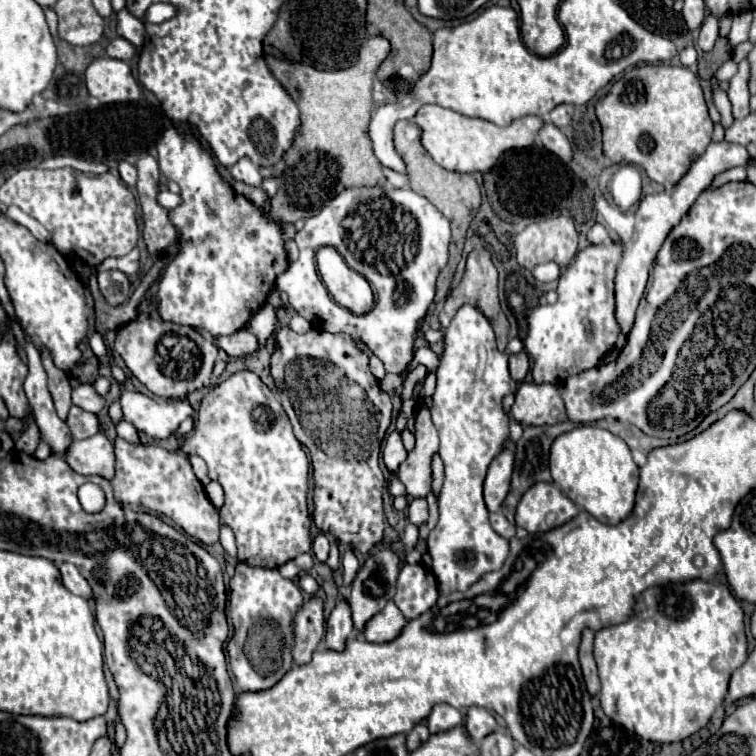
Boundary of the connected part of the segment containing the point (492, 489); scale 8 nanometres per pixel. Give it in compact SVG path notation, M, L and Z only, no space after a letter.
M503 450L489 464L487 478L483 484L483 496L489 512L497 512L503 498L507 496L511 472L513 472L513 450Z

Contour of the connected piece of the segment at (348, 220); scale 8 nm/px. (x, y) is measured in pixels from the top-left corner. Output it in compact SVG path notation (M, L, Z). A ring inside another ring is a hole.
M347 188L323 206L319 214L305 220L303 230L295 236L299 258L277 276L275 288L287 294L291 308L309 320L313 328L359 336L371 352L379 356L387 372L403 374L413 360L417 326L435 298L437 274L447 264L449 238L449 220L411 188ZM323 246L333 246L341 256L351 256L351 268L363 274L371 284L377 300L367 314L357 316L347 308L341 308L327 294L327 288L317 274L315 260L317 250ZM405 276L407 280L413 278L415 284L405 282L403 294L399 280L405 280Z

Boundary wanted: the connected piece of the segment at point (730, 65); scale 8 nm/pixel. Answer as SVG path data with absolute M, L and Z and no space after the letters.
M732 59L724 63L715 73L720 81L729 81L738 70L738 65Z

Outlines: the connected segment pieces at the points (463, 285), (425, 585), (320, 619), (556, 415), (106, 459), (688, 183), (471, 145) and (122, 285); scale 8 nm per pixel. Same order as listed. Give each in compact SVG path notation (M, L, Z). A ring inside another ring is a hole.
M473 250L467 258L467 272L463 274L463 280L459 282L459 286L455 290L449 292L447 300L445 300L445 306L443 310L439 312L439 324L443 328L449 326L451 318L455 316L455 312L463 306L463 304L471 304L475 308L479 308L491 322L493 330L495 330L495 336L497 336L497 346L501 352L505 352L507 348L507 340L509 340L509 322L501 310L501 304L499 304L499 286L497 286L497 270L491 262L491 254L487 250Z
M403 564L397 580L397 594L393 598L395 606L407 620L421 616L439 598L437 578L423 564Z
M321 594L311 596L297 610L297 614L293 616L293 632L293 662L301 666L311 660L313 652L325 636L325 614Z
M523 382L515 394L511 416L521 424L537 424L537 426L567 420L559 386Z
M100 431L83 440L73 440L73 444L65 452L65 460L77 474L99 474L107 480L113 478L113 444Z
M725 140L723 142L711 142L707 146L705 154L701 158L697 158L693 162L693 166L689 168L689 172L685 174L685 178L681 178L681 182L673 184L671 188L663 190L661 194L645 196L643 202L639 202L639 208L635 212L635 230L633 230L631 240L625 244L625 252L623 252L623 258L617 266L617 276L615 276L615 318L617 318L617 326L619 326L621 336L629 336L629 330L633 328L637 304L645 292L649 268L651 268L663 240L671 232L671 228L677 226L677 222L687 214L691 204L713 182L713 178L717 174L721 174L733 166L745 166L747 162L749 162L749 154L747 154L745 146L731 144Z
M425 104L415 114L415 124L421 128L421 144L429 152L429 156L443 166L445 170L453 172L487 172L499 160L499 156L509 148L525 148L531 146L535 140L537 130L543 126L539 116L525 116L513 120L509 126L497 126L489 120L469 118L457 114L455 110L441 108L437 104Z
M119 270L98 271L97 281L99 290L105 296L107 304L119 306L129 300L131 284L123 272Z

